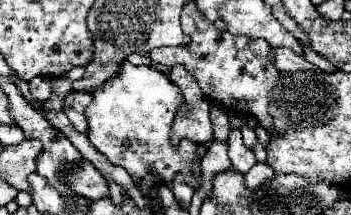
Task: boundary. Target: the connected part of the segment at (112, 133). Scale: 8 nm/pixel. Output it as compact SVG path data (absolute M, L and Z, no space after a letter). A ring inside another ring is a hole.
M123 64L119 78L113 78L109 84L105 84L101 90L93 94L93 102L87 106L85 116L89 122L89 140L91 144L107 156L107 160L113 166L123 166L133 180L141 180L147 174L155 174L161 184L169 184L177 174L185 176L185 182L193 188L201 188L201 178L193 174L193 166L199 162L197 156L197 144L191 140L181 140L179 144L171 142L171 130L173 130L173 120L183 106L183 94L181 90L161 72L157 72L151 66L133 66L133 64Z

